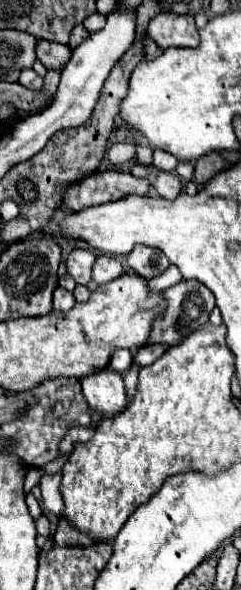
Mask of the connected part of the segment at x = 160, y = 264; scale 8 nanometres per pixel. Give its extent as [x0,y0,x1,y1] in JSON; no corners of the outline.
[127,245,169,279]

